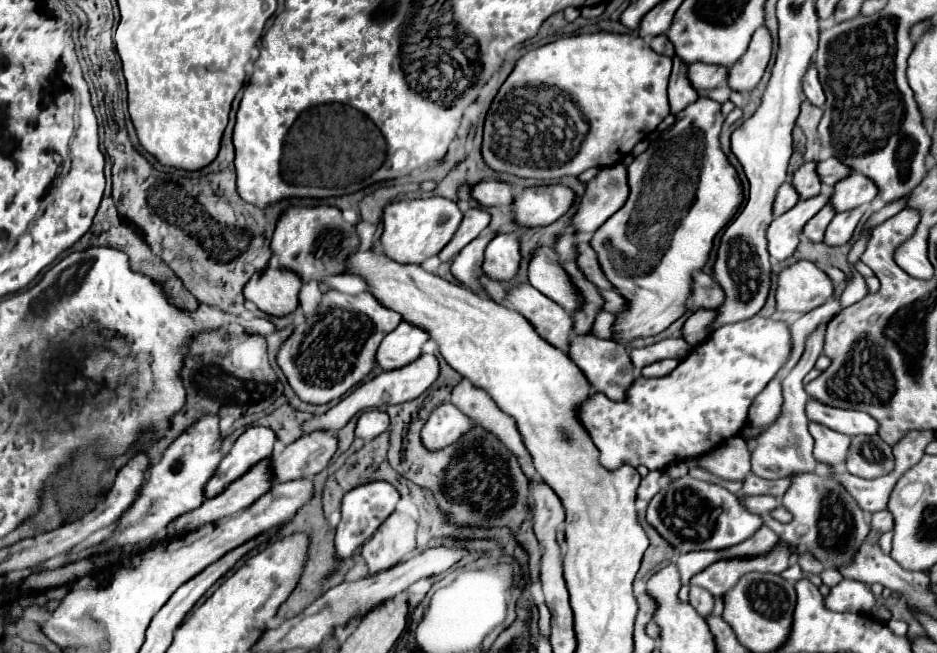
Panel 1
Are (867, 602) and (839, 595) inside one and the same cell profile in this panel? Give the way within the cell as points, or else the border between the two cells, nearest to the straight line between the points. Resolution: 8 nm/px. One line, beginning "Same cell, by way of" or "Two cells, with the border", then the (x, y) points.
Same cell, by way of (851, 588)

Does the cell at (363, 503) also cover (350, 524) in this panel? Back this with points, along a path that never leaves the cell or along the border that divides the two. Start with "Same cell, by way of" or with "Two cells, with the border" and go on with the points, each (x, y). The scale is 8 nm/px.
Same cell, by way of (355, 514)

